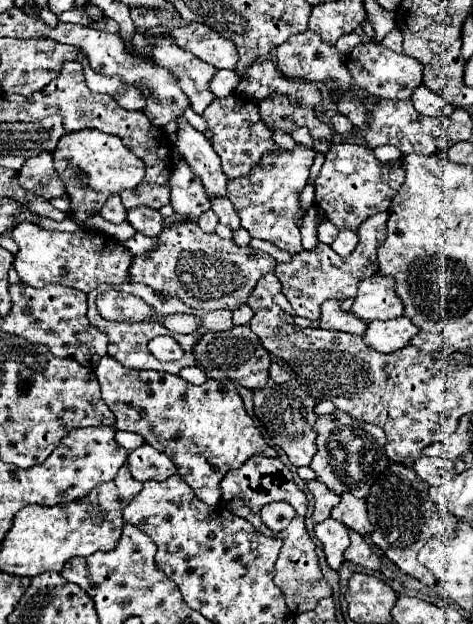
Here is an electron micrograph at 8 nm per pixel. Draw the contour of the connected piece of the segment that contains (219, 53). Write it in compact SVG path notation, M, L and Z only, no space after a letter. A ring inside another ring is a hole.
M189 23L185 27L173 29L167 35L171 35L171 39L179 47L191 51L195 57L215 65L217 69L237 67L237 49L233 47L233 43L229 43L229 39L223 39L201 23Z

